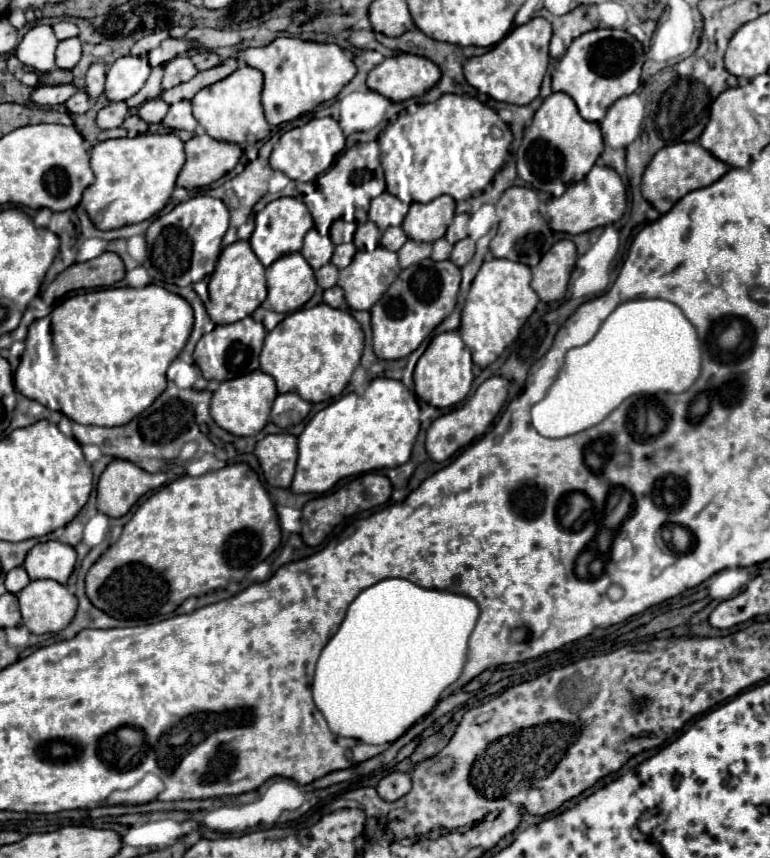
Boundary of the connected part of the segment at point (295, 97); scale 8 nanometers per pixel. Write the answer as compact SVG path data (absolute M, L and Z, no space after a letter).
M277 37L263 47L241 49L237 59L243 59L247 65L263 71L263 107L271 125L293 121L299 115L313 111L317 105L337 97L337 93L357 73L353 59L347 57L339 45L303 41L297 37Z

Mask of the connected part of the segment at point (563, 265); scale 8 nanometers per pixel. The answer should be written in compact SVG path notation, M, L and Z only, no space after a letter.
M569 239L557 241L541 257L541 263L533 267L533 281L531 281L531 287L535 289L541 301L551 303L563 299L575 261L577 261L577 251L573 241Z

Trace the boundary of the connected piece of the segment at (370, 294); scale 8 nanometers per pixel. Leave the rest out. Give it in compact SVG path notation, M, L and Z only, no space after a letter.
M379 245L371 253L369 251L357 251L357 255L353 257L353 263L349 267L341 269L339 287L343 287L345 301L351 309L369 311L381 299L381 295L389 289L389 285L397 279L399 273L401 273L401 267L399 267L399 261L397 261L397 253L385 251L385 247Z

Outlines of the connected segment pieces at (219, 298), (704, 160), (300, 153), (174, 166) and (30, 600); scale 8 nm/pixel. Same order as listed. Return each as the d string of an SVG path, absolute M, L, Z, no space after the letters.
M235 241L229 247L223 249L217 267L209 279L209 299L215 305L213 307L213 323L235 323L245 317L249 317L267 297L267 283L265 283L265 267L261 267L261 261L257 255L253 255L253 249L249 247L249 241Z
M695 141L693 143L675 143L669 147L663 147L651 159L651 163L647 165L645 175L643 175L641 193L659 213L667 213L673 207L673 203L677 203L689 191L715 183L719 177L723 177L727 173L727 169L729 167L723 161L715 159L699 143L695 143Z
M333 117L311 119L303 127L295 127L281 135L279 143L275 145L269 157L269 165L277 171L283 171L293 181L307 183L313 181L317 175L321 175L323 171L327 171L343 149L345 149L345 135Z
M143 133L137 137L99 141L91 149L91 169L95 173L95 181L85 189L81 205L95 227L103 231L141 223L157 215L167 205L183 163L183 141L175 133Z
M31 581L17 597L23 625L37 635L65 629L77 611L77 597L57 581Z

